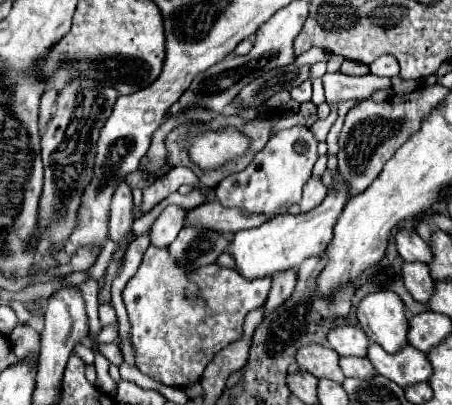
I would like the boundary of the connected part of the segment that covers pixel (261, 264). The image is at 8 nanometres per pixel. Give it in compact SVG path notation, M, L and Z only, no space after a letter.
M339 181L335 195L325 197L325 201L319 207L315 207L313 211L309 211L305 215L289 215L287 213L287 215L279 215L277 219L269 219L267 223L263 223L259 227L237 231L233 235L233 239L229 241L229 247L227 247L227 253L235 259L237 271L245 279L271 277L279 271L295 269L305 259L323 253L327 243L333 237L333 225L335 225L341 209L347 203L345 187L347 185L343 181Z

